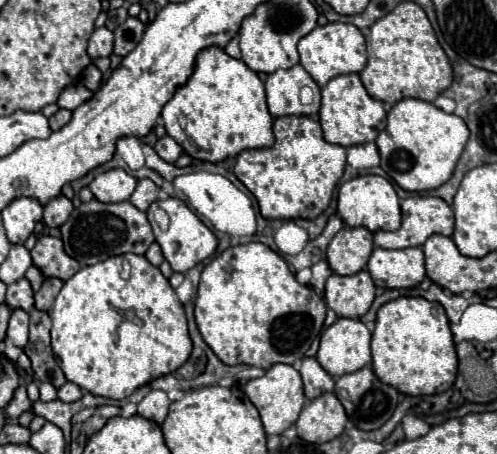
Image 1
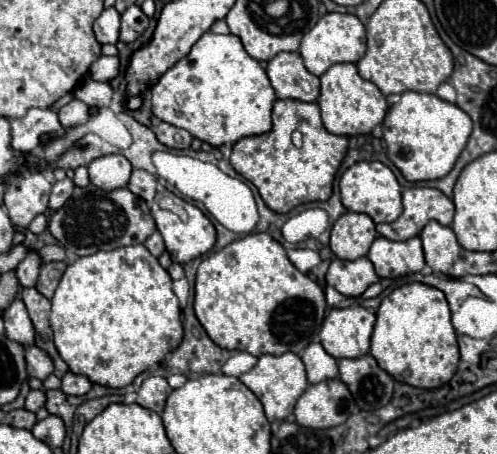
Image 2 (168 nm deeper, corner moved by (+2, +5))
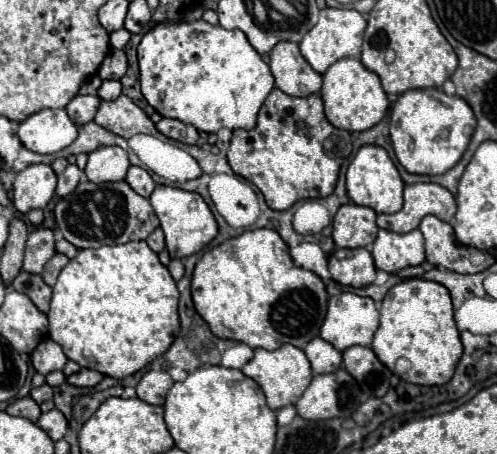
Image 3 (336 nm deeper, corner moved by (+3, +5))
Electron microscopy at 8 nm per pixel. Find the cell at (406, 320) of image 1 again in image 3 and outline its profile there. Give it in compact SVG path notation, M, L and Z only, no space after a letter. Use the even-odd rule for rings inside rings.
M409 278L399 282L387 292L379 312L381 312L381 322L371 344L377 358L391 372L396 372L399 378L411 384L421 384L421 386L447 384L463 354L459 330L453 320L449 290L439 282Z

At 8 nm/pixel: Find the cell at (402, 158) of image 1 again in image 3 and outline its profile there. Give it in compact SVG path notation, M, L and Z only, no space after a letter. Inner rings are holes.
M439 88L403 92L389 116L389 136L395 156L409 174L435 176L451 170L463 156L473 130L475 116L469 104L459 96L447 96Z

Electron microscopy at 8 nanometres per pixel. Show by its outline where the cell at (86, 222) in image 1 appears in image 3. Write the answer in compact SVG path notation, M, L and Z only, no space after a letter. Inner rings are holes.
M139 166L129 168L125 182L93 184L83 178L69 196L57 202L55 224L63 238L71 242L77 250L99 248L103 244L127 244L129 240L147 240L147 236L159 226L159 220L147 200L153 190L153 178L145 168Z

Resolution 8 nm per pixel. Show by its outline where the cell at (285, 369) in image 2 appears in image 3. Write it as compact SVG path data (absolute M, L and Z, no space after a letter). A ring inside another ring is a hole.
M283 344L281 348L277 348L273 352L257 348L253 360L247 362L241 368L241 372L245 372L245 376L253 378L259 384L259 388L263 390L263 394L267 398L269 408L273 408L273 410L295 404L299 400L299 396L305 392L305 388L309 386L311 378L313 378L313 372L311 372L311 366L309 366L309 360L307 360L305 352L295 348L293 344Z

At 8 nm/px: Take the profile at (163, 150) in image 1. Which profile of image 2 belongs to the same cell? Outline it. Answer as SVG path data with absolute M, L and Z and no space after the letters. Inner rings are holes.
M160 122L158 126L154 126L154 134L162 144L166 144L168 148L174 148L174 150L186 150L192 144L190 132L176 128L172 124L166 124L166 122Z

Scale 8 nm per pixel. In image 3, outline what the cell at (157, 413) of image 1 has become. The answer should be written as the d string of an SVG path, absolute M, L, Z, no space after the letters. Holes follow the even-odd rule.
M151 370L137 384L137 396L147 404L163 406L165 404L165 396L167 396L171 386L173 386L173 380L165 370L161 370L161 372Z

